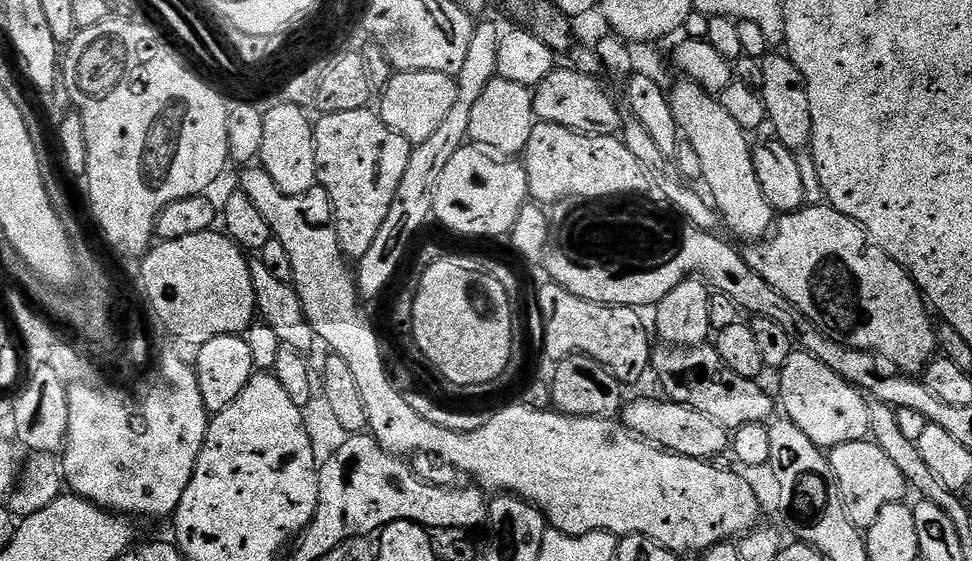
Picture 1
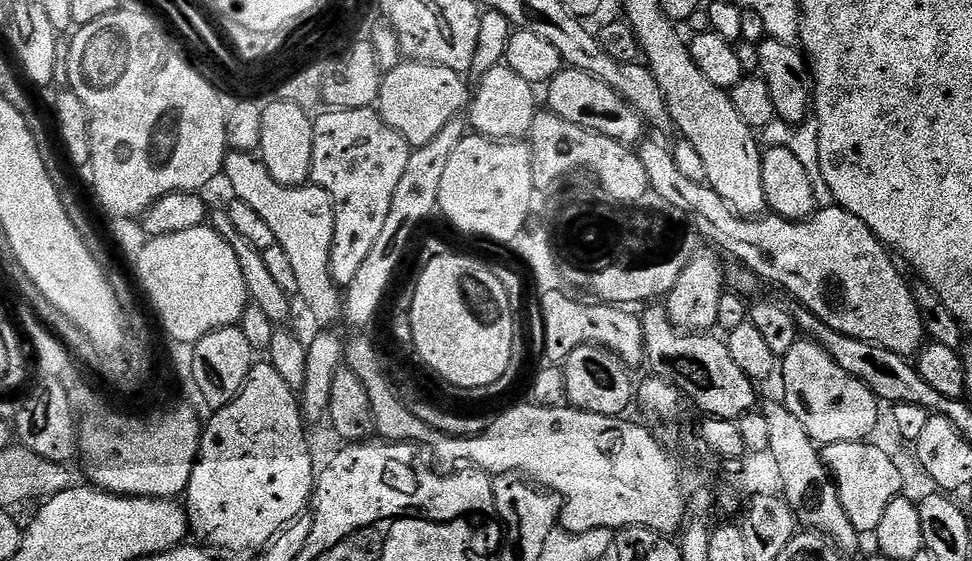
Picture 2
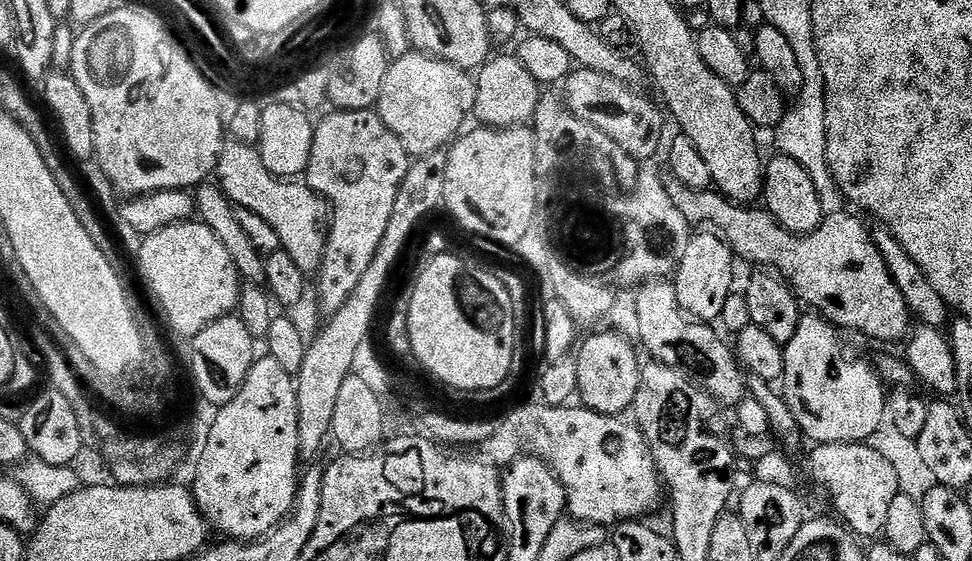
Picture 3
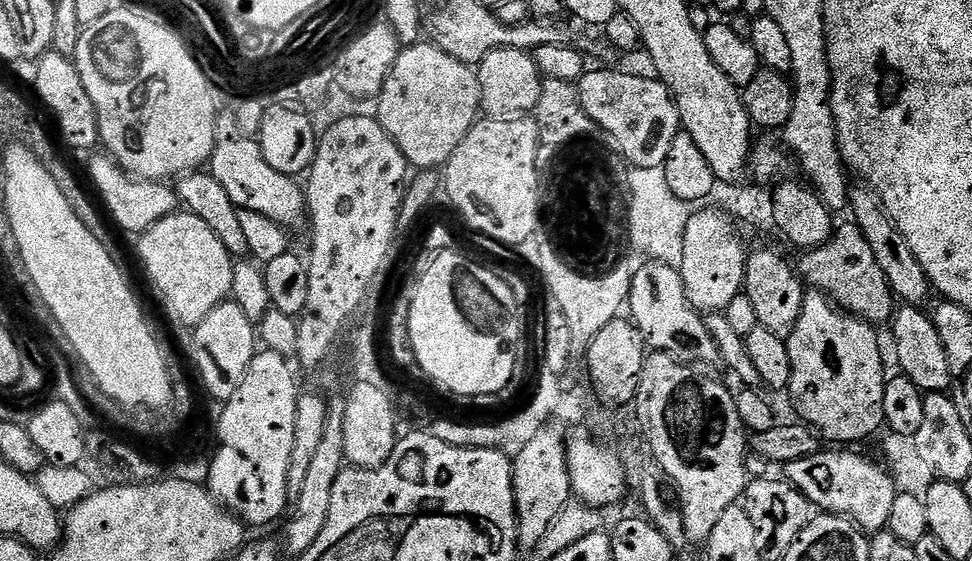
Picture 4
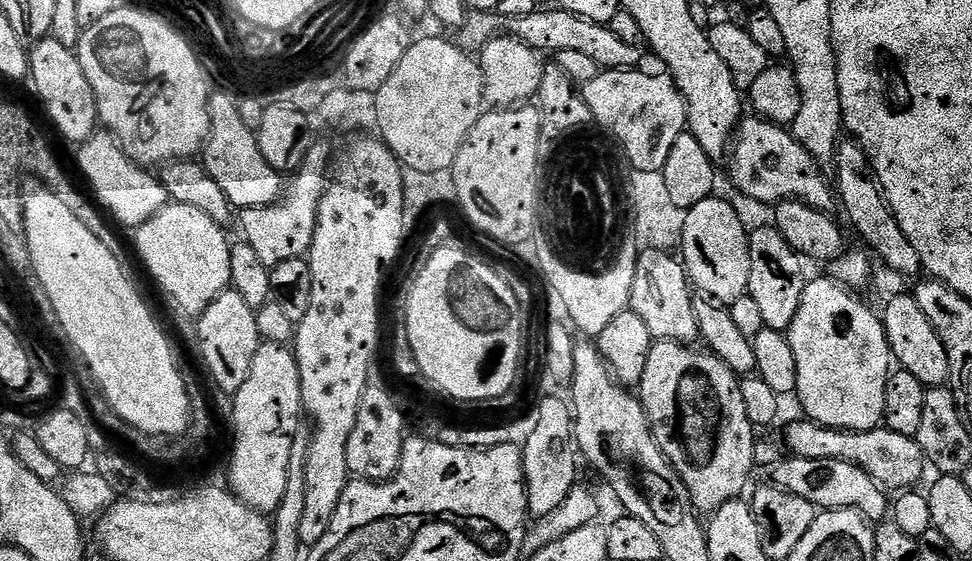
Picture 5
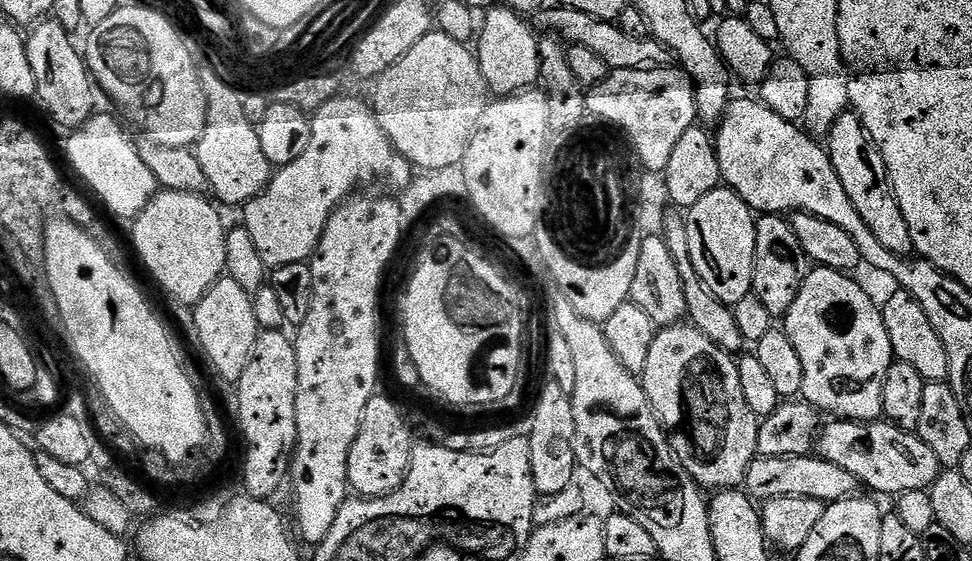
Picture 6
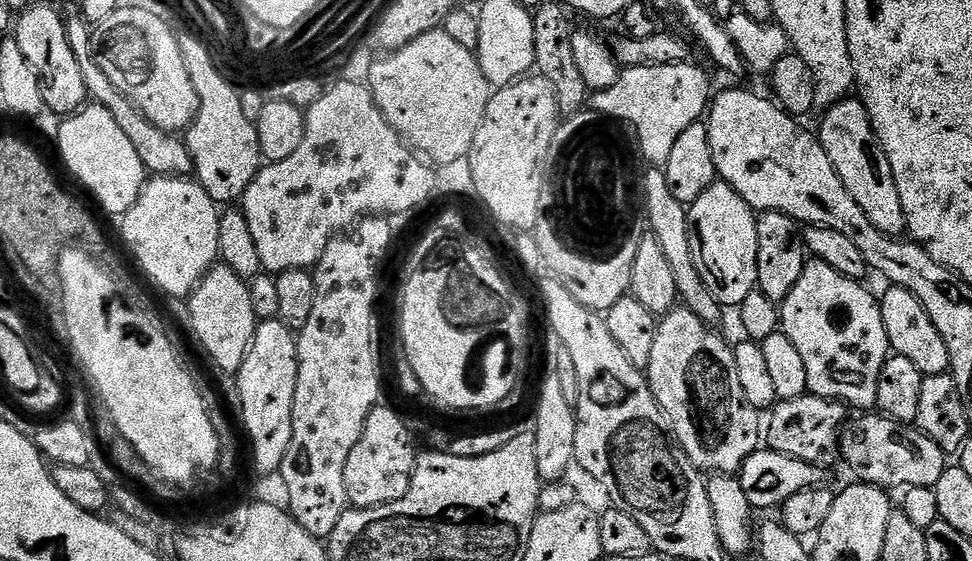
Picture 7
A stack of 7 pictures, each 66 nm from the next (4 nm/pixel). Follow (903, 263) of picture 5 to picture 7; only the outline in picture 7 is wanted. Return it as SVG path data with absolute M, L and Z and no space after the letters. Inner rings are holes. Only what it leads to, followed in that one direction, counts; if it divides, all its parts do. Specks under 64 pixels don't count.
M845 98L833 104L823 116L818 139L838 178L842 178L842 186L846 186L850 198L854 198L854 202L862 206L862 212L874 226L878 226L878 230L882 230L887 236L903 237L907 233L908 223L906 210L902 210L902 198L898 198L898 182L894 182L890 158L886 158L884 147L880 145L864 101Z

